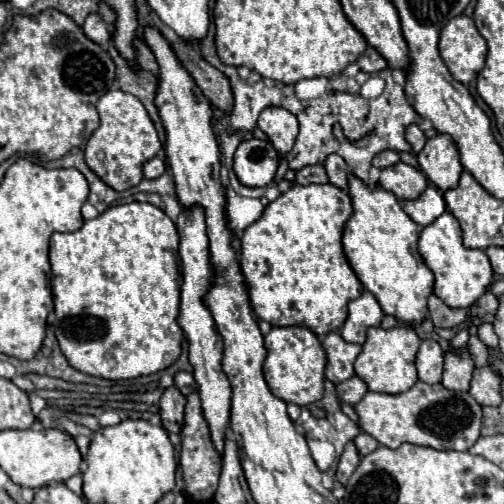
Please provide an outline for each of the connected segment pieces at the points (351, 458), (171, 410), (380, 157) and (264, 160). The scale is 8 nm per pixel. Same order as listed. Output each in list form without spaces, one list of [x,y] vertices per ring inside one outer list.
[[[348,442],[348,444],[346,444],[346,448],[344,448],[344,452],[342,452],[342,456],[340,456],[340,464],[338,464],[336,480],[338,480],[338,482],[342,482],[342,484],[346,484],[346,482],[348,482],[348,478],[352,476],[352,472],[358,468],[360,460],[362,460],[362,456],[358,454],[358,450],[356,450],[354,442]]]
[[[166,388],[160,400],[160,416],[164,416],[164,428],[172,434],[180,434],[184,424],[184,406],[186,398],[174,388]]]
[[[388,150],[388,152],[380,152],[380,154],[376,154],[374,160],[372,160],[372,166],[374,166],[374,168],[386,168],[386,166],[396,164],[398,160],[400,160],[400,154]]]
[[[244,140],[234,154],[234,172],[244,186],[268,186],[278,170],[280,156],[270,142]]]

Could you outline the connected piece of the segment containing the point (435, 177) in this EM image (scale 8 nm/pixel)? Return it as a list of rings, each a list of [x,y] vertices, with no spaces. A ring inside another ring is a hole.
[[[436,134],[418,154],[418,164],[422,172],[436,184],[440,190],[454,188],[462,174],[460,152],[456,152],[456,144],[452,144],[452,136]]]

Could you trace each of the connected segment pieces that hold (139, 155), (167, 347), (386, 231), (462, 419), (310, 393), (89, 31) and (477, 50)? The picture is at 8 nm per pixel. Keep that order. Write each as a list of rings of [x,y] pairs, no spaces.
[[[122,90],[106,92],[96,102],[96,110],[100,114],[100,126],[86,144],[86,150],[84,150],[86,164],[110,188],[128,190],[144,178],[142,166],[146,160],[154,158],[160,152],[162,142],[142,102],[128,92],[122,92]]]
[[[142,202],[112,206],[104,214],[100,214],[98,218],[86,220],[80,230],[66,232],[66,234],[56,232],[50,238],[52,294],[54,294],[54,314],[56,314],[54,328],[56,328],[58,344],[60,344],[62,352],[64,352],[68,364],[72,364],[72,368],[76,368],[76,370],[80,370],[84,374],[90,374],[90,376],[106,378],[106,380],[128,380],[128,378],[160,372],[160,370],[168,368],[180,356],[184,332],[182,332],[182,328],[178,324],[180,286],[182,286],[182,274],[180,274],[180,262],[178,262],[178,244],[180,244],[180,236],[178,236],[178,230],[176,230],[174,222],[160,208],[156,208],[152,204],[142,204]]]
[[[350,174],[348,194],[354,214],[344,226],[344,252],[362,286],[376,296],[384,314],[394,316],[408,326],[420,324],[428,316],[428,296],[434,288],[432,270],[418,254],[418,224],[402,210],[400,200],[384,188],[370,190],[362,180]]]
[[[420,380],[402,394],[366,392],[356,404],[360,428],[388,448],[398,448],[400,444],[410,442],[436,450],[468,450],[480,438],[482,406],[476,404],[468,392],[446,394],[442,384],[430,386]]]
[[[284,326],[272,328],[264,336],[264,344],[268,350],[264,362],[264,378],[270,392],[280,400],[298,406],[306,406],[310,402],[320,400],[320,396],[324,394],[324,370],[328,360],[318,336],[306,326]]]
[[[90,14],[90,16],[86,18],[82,30],[84,30],[84,34],[86,34],[92,42],[96,42],[96,44],[100,44],[100,46],[106,46],[106,44],[110,42],[108,26],[106,26],[106,22],[102,20],[100,14]]]
[[[460,14],[442,28],[438,50],[452,76],[468,84],[484,68],[488,44],[476,30],[474,20]]]

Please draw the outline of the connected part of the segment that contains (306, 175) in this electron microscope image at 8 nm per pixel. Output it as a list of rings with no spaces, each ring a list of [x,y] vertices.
[[[314,164],[314,166],[304,166],[296,172],[296,184],[326,184],[328,182],[328,176],[324,172],[324,166],[322,164]]]

